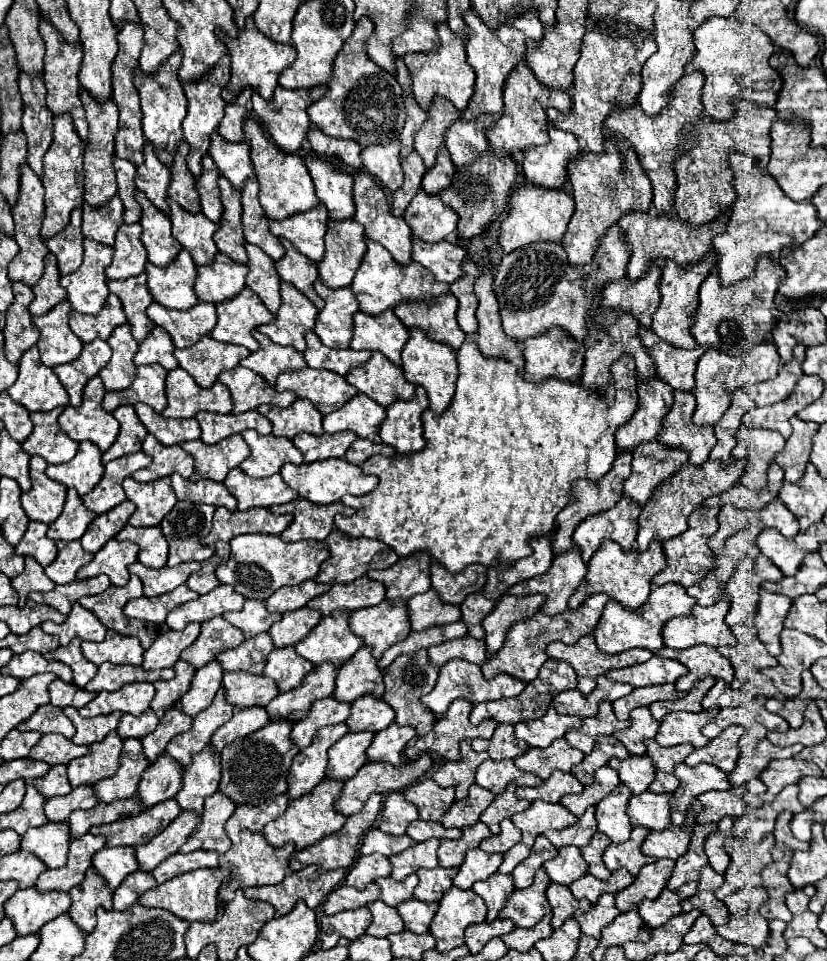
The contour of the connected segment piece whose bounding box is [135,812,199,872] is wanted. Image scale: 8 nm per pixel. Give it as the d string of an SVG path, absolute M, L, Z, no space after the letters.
M181 812L161 834L157 834L147 846L135 848L135 858L141 872L155 870L167 856L175 854L185 844L189 834L199 824L199 814Z

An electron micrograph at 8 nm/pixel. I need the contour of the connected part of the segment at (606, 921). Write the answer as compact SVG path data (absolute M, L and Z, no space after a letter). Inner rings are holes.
M603 894L597 904L591 906L593 910L589 912L575 912L575 920L581 926L581 932L593 938L601 938L601 930L609 926L621 912L615 906L615 896L613 894Z

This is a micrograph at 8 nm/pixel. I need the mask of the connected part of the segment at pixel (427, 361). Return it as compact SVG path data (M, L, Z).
M411 330L411 338L407 340L401 356L403 356L403 370L409 378L409 382L415 386L423 386L427 390L431 410L435 414L443 414L449 408L453 392L455 392L455 380L457 380L455 354L451 354L451 350L447 350L447 346L443 346L439 342L431 342L429 338L423 338L419 334L419 330Z

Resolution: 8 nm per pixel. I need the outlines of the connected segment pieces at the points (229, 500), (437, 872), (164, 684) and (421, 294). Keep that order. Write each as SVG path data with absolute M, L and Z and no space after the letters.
M173 474L171 486L179 500L189 500L195 504L211 504L215 508L225 506L231 512L237 510L237 500L219 482L211 482L211 480L191 482L191 480L183 480L183 476L179 474Z
M437 866L435 870L427 870L427 868L419 868L417 876L419 876L419 884L415 888L415 898L421 902L439 902L443 898L443 894L453 886L451 880L457 874L455 868L441 868Z
M177 660L173 670L175 670L173 680L157 680L157 682L153 682L155 698L151 702L151 708L157 714L157 718L163 718L163 714L181 700L181 696L189 690L193 674L195 674L195 668L191 668L183 660Z
M367 240L367 254L353 278L351 290L359 302L361 312L369 316L379 316L401 302L435 302L439 296L445 296L449 292L449 284L439 284L435 276L417 262L411 262L409 266L399 266L381 244Z

